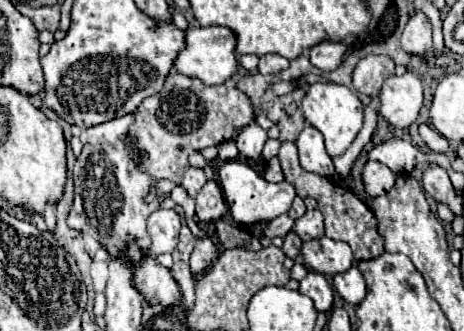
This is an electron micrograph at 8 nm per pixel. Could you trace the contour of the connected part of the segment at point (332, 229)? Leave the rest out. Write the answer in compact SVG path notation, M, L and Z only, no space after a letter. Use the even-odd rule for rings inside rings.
M284 141L280 145L278 159L282 163L284 181L288 181L296 189L296 195L302 197L302 199L314 197L318 201L318 209L324 215L324 223L326 223L326 235L330 239L346 241L352 247L356 261L360 261L360 259L374 259L374 257L382 255L382 251L384 251L384 239L378 233L378 219L374 217L372 209L368 209L350 189L336 185L328 177L320 177L320 175L314 175L314 173L304 171L300 167L300 163L298 163L296 143Z

